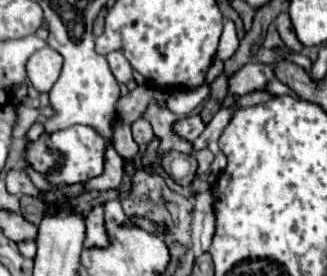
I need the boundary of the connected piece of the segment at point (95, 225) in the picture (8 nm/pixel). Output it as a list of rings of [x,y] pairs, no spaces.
[[[99,204],[92,207],[86,213],[86,247],[104,247],[108,245],[108,237],[104,231],[104,225],[101,225],[101,218],[104,217],[104,205]]]

